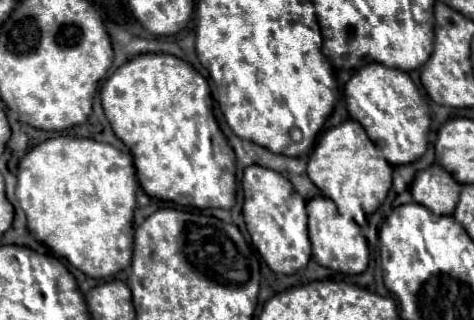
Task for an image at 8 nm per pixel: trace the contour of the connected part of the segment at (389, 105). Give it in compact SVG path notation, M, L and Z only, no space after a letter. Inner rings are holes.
M372 62L360 68L348 80L344 96L350 118L358 120L364 126L368 138L380 148L380 152L392 166L410 164L426 152L430 106L428 98L416 88L406 72Z

